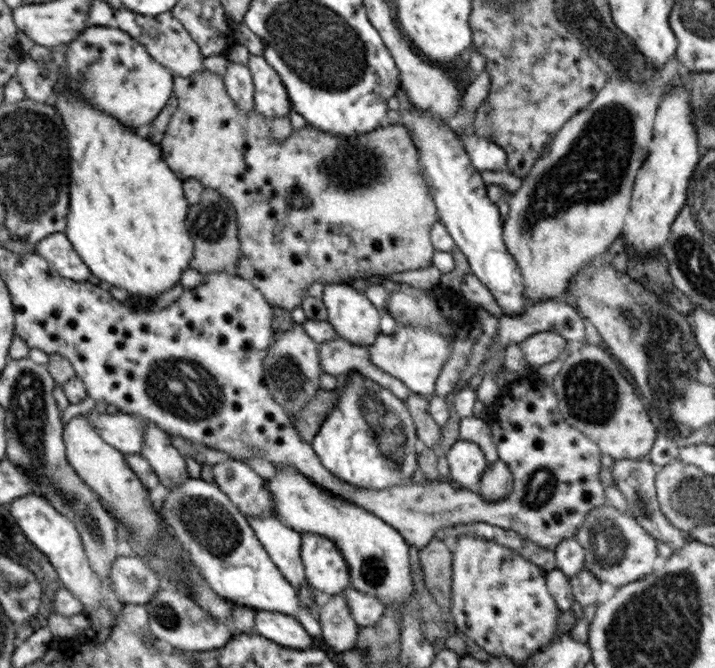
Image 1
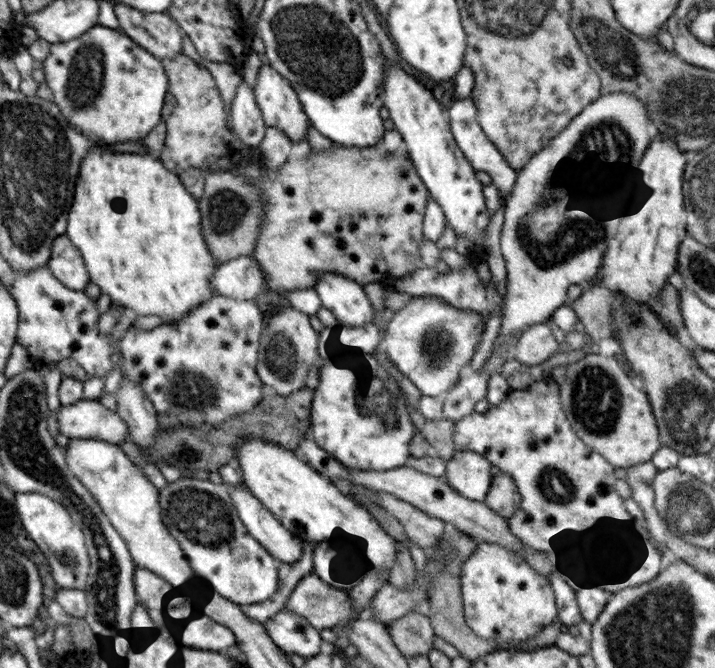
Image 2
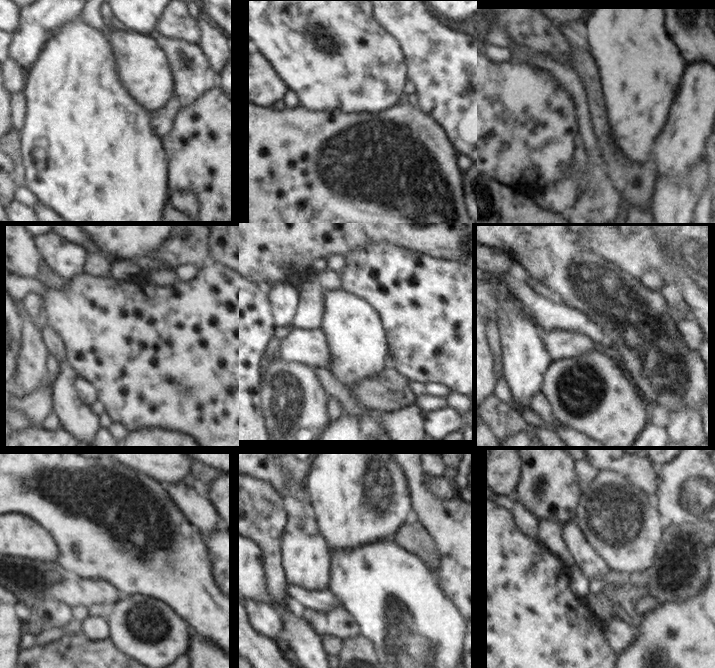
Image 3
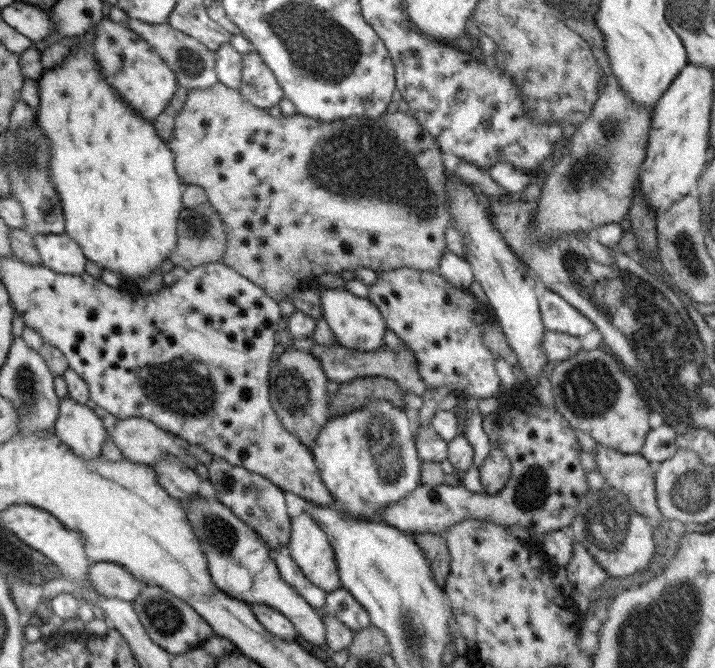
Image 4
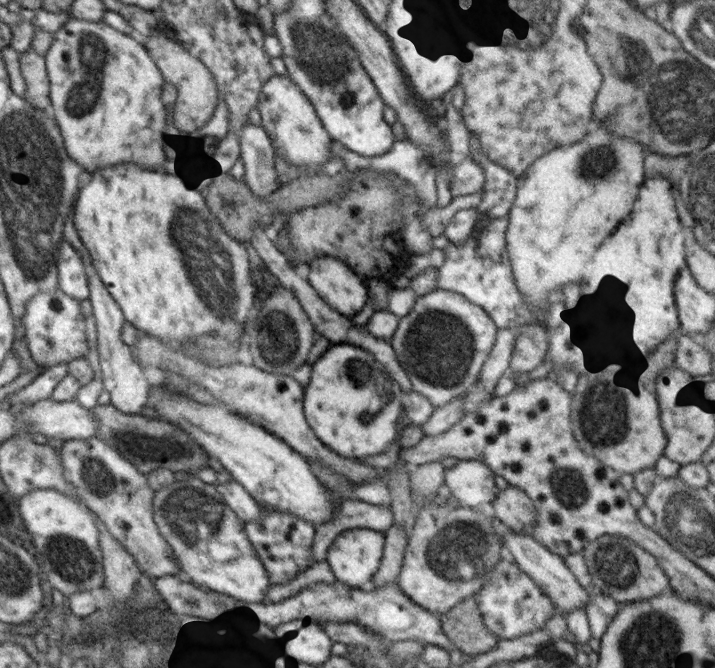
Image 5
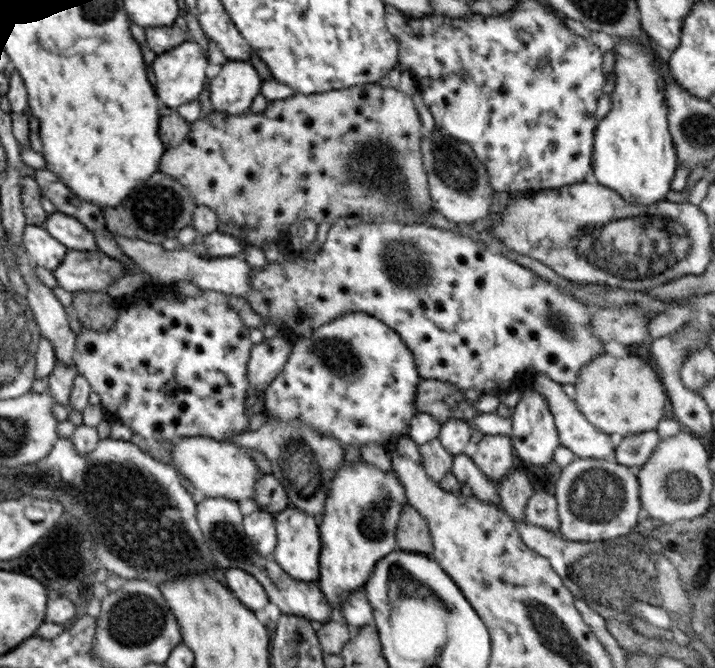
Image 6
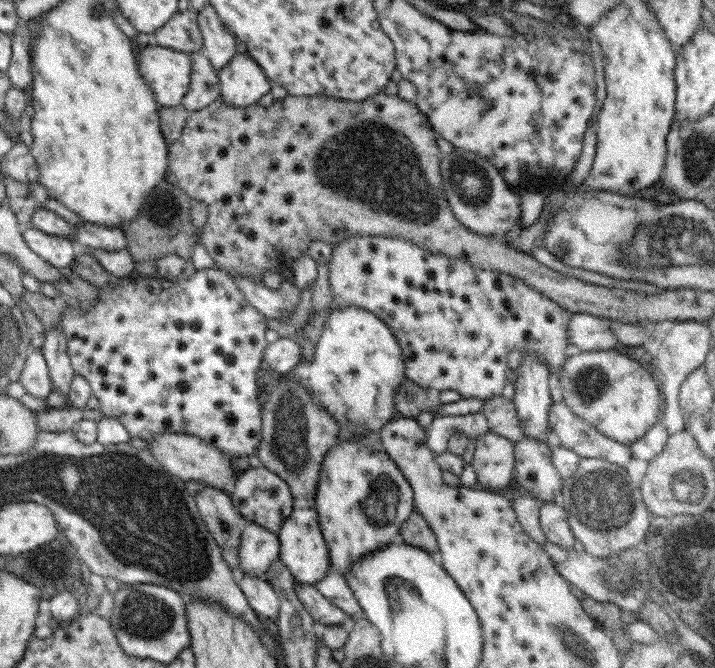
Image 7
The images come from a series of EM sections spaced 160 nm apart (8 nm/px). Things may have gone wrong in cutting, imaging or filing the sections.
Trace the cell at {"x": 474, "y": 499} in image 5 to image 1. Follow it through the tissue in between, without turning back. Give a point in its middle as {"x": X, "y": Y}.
{"x": 467, "y": 462}

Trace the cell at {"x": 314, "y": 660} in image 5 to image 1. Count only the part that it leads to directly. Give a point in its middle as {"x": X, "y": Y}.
{"x": 284, "y": 630}

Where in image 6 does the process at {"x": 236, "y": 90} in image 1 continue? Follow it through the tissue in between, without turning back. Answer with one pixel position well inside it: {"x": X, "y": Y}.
{"x": 211, "y": 13}

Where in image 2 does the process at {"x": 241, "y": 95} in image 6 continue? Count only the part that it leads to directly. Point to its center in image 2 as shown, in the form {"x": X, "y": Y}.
{"x": 278, "y": 101}

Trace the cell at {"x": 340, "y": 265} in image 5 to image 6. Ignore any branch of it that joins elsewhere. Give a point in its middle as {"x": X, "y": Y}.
{"x": 354, "y": 379}

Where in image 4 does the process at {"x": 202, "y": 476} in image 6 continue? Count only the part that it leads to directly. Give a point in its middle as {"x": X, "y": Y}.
{"x": 139, "y": 441}

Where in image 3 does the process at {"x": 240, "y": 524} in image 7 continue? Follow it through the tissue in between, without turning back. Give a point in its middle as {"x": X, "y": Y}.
{"x": 199, "y": 509}

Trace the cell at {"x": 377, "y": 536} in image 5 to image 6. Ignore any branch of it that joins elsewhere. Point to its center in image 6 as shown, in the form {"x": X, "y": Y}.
{"x": 299, "y": 544}

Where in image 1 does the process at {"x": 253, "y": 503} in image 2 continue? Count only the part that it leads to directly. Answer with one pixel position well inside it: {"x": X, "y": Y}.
{"x": 283, "y": 545}

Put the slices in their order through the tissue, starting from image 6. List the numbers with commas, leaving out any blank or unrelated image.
6, 7, 3, 4, 1, 2, 5

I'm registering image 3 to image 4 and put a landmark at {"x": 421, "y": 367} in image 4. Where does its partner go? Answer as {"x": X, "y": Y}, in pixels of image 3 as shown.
{"x": 416, "y": 361}

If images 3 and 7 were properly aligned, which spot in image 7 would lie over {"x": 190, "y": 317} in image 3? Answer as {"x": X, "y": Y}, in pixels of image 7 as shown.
{"x": 184, "y": 314}

